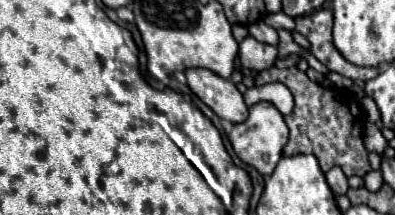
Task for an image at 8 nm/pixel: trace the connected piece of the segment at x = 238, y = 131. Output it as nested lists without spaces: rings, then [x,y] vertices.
[[[258,102],[250,106],[250,114],[244,122],[234,124],[234,128],[228,134],[228,140],[236,152],[236,156],[244,162],[254,166],[262,176],[270,176],[282,156],[282,148],[288,142],[288,126],[284,122],[284,116],[278,112],[278,108],[270,102]]]

